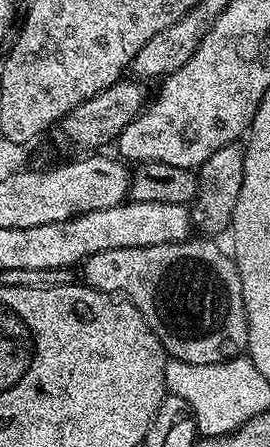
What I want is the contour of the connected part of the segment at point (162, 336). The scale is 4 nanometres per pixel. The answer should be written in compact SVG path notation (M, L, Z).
M189 240L186 242L175 242L174 244L154 244L150 248L114 248L110 252L98 252L94 256L90 256L82 264L83 285L88 286L92 290L101 290L103 294L109 296L119 296L121 299L131 302L134 308L138 308L138 312L144 317L146 324L154 332L154 336L158 336L164 353L168 355L169 359L178 362L189 362L190 364L218 364L219 362L228 361L229 358L239 358L248 348L248 317L246 316L246 304L242 296L240 273L235 261L225 251L224 255L212 243L215 241L200 241L204 242Z

